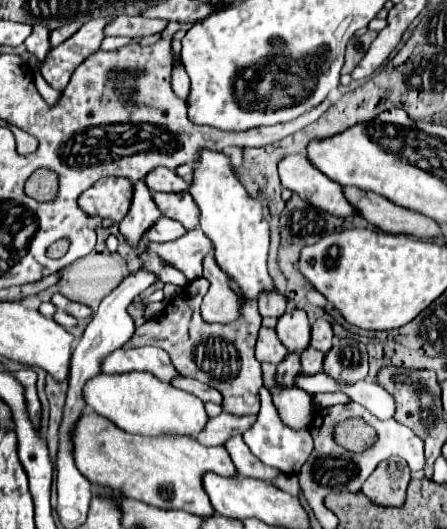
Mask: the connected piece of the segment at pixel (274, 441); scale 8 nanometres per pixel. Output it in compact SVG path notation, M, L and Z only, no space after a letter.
M266 385L260 387L260 401L262 401L262 409L258 413L258 421L242 435L244 437L244 443L250 447L250 451L268 467L276 467L279 471L285 474L293 475L300 471L300 467L306 463L306 459L310 457L312 449L314 449L314 443L312 443L312 435L310 435L310 429L292 429L288 427L274 403L272 403L272 395L268 391Z

